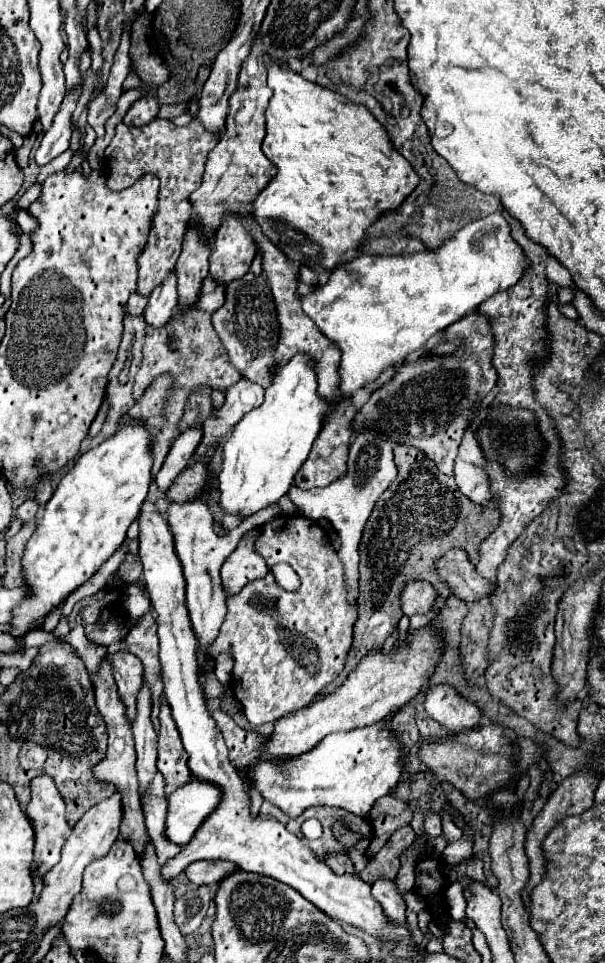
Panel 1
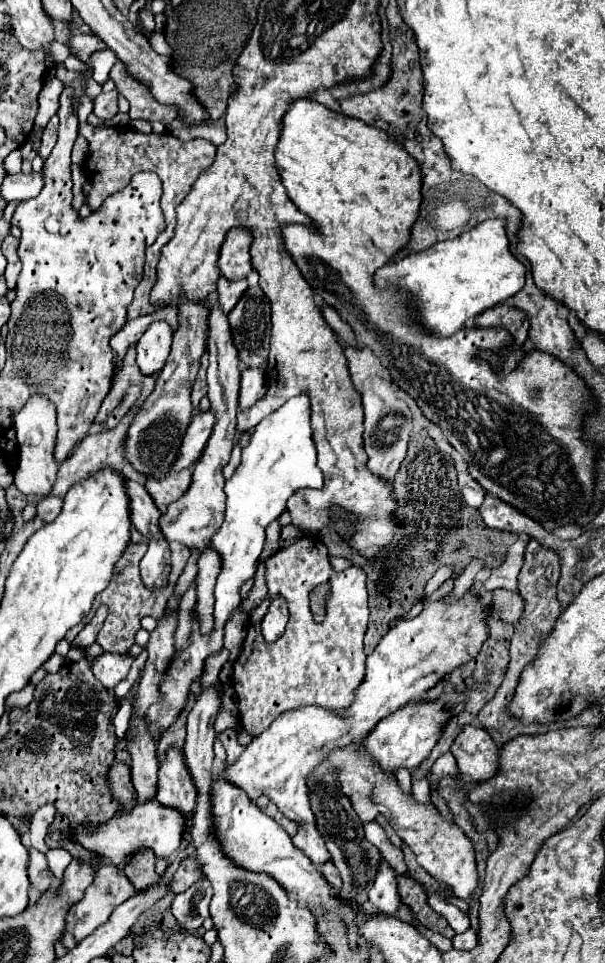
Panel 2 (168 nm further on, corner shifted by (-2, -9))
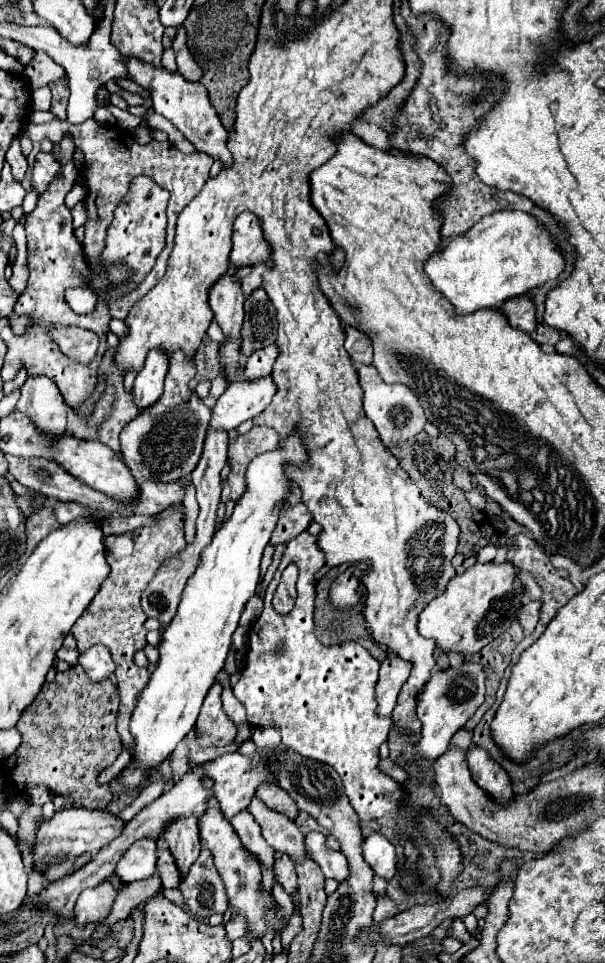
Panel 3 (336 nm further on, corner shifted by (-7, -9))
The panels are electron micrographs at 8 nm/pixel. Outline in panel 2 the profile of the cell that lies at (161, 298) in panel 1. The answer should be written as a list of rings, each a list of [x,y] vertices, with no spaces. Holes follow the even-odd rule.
[[[155,321],[137,341],[137,365],[145,375],[157,375],[165,365],[171,347],[173,327],[167,321]]]

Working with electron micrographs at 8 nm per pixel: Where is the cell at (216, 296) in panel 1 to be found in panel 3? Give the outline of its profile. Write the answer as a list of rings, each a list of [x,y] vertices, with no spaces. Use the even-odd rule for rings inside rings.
[[[272,259],[264,261],[264,263],[258,263],[258,265],[252,265],[252,267],[242,267],[238,269],[238,277],[242,281],[242,293],[248,297],[254,289],[258,289],[262,285],[262,273],[266,269],[272,267]]]

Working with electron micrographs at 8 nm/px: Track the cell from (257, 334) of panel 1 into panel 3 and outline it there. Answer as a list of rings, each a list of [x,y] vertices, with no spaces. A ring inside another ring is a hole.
[[[260,287],[246,297],[244,303],[244,327],[242,335],[242,355],[250,357],[256,349],[276,341],[276,309],[268,299],[266,291]]]

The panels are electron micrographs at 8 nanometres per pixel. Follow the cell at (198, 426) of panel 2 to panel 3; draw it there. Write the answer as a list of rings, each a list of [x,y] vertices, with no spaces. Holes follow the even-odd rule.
[[[268,375],[256,381],[232,381],[226,393],[218,399],[212,409],[210,427],[214,429],[236,429],[240,423],[254,419],[262,413],[276,393],[276,383]]]

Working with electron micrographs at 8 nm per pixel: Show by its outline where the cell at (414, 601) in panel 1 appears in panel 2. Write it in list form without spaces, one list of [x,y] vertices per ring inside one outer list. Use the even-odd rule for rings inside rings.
[[[441,567],[437,569],[437,573],[425,583],[425,597],[429,597],[431,593],[435,593],[447,579],[451,577],[451,569],[449,567]]]

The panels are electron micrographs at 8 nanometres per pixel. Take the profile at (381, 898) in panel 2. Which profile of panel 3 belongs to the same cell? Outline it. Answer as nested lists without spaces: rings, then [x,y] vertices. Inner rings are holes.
[[[378,831],[368,835],[362,843],[362,857],[374,869],[376,875],[384,879],[392,879],[398,871],[396,867],[396,849],[394,845]]]

